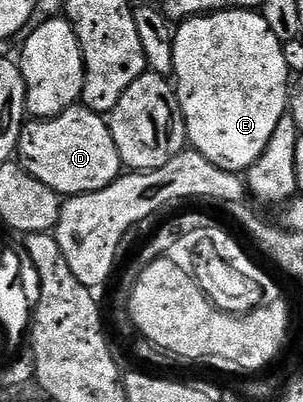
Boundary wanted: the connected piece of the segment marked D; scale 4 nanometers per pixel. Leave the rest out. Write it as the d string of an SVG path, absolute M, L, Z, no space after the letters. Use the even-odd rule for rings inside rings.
M82 103L72 105L56 117L28 120L19 136L17 160L25 171L29 171L29 175L33 175L33 179L41 179L45 187L64 198L101 191L115 182L125 169L121 155L117 151L117 143L113 143L113 135L107 126L107 117L87 109Z

